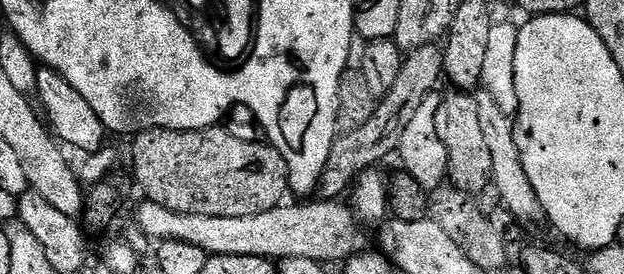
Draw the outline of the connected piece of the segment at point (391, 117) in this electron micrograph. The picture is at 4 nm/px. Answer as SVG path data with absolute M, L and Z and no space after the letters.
M436 44L424 45L418 49L408 50L404 54L399 76L387 91L387 95L380 98L374 107L374 114L367 123L349 132L342 132L331 147L331 155L327 159L327 167L321 173L319 193L324 200L335 201L350 192L351 186L360 173L370 167L380 166L384 157L398 152L401 136L411 123L415 111L430 96L433 84L443 77L443 53Z

